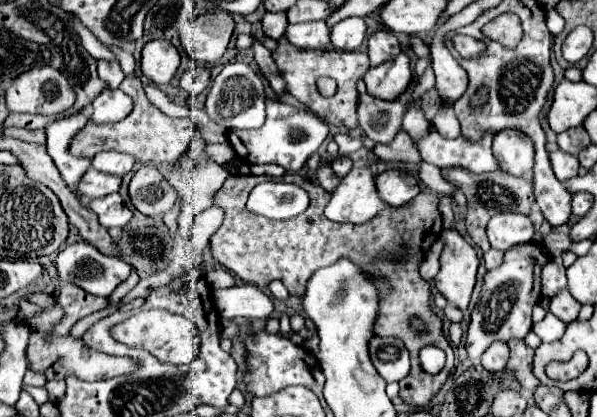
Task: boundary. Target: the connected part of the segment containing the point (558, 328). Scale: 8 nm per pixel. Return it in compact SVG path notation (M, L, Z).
M541 297L541 305L547 309L547 315L545 315L543 321L539 321L539 323L533 325L533 331L539 335L541 341L551 343L551 341L557 341L557 339L563 337L567 325L549 311L549 305L547 305L547 303L549 303L549 299L547 299L547 297Z

